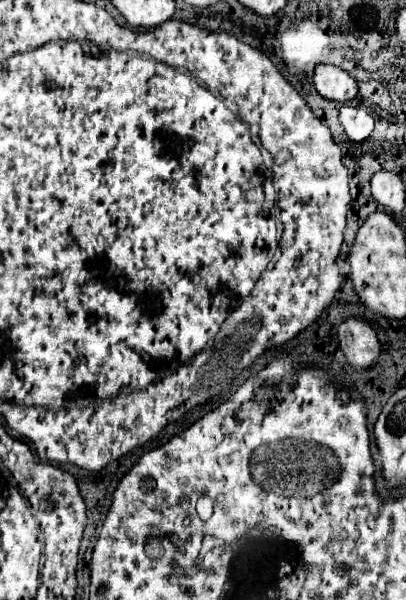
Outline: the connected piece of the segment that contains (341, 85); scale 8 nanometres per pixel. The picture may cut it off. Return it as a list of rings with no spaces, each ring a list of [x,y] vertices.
[[[316,65],[314,87],[324,99],[340,101],[340,103],[352,101],[358,93],[356,81],[346,71],[334,65]]]

